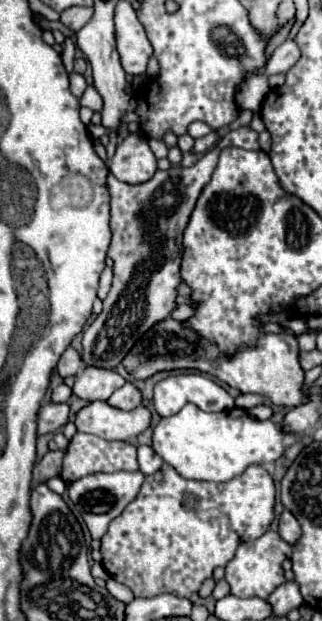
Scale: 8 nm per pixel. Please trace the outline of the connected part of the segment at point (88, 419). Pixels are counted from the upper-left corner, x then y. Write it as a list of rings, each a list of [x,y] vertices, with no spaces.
[[[92,401],[76,415],[76,427],[82,433],[94,433],[104,439],[132,441],[136,435],[150,427],[150,411],[140,405],[132,411],[110,407],[106,401]]]

